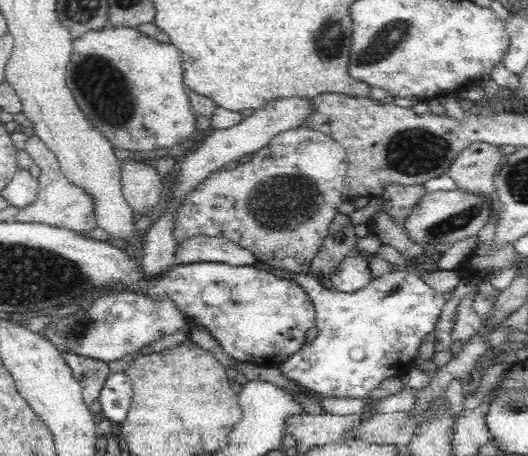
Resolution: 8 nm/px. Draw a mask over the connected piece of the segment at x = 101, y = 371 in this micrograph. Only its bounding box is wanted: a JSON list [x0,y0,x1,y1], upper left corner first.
[64,356,109,405]

